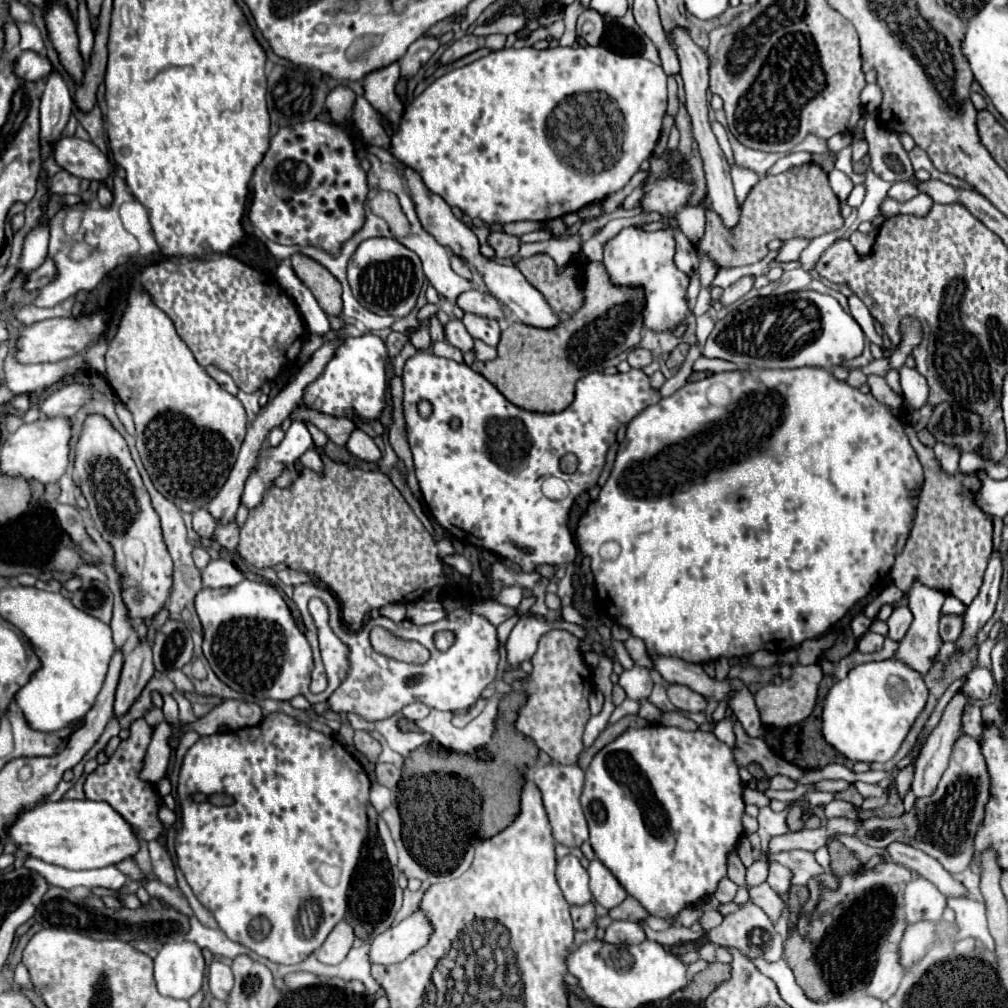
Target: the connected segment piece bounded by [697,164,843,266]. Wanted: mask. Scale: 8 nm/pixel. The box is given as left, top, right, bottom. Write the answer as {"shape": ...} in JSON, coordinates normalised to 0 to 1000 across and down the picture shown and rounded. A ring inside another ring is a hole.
{"shape":[[[797,163],[797,165],[787,165],[775,173],[761,173],[759,177],[755,177],[743,190],[741,198],[735,204],[735,220],[733,224],[723,230],[717,222],[715,216],[707,210],[701,208],[701,224],[699,224],[699,234],[697,238],[691,242],[693,250],[703,252],[711,264],[735,264],[735,262],[749,262],[753,258],[757,258],[761,254],[761,240],[765,238],[781,238],[781,236],[809,236],[820,230],[826,230],[830,226],[836,224],[836,214],[832,210],[832,198],[826,192],[822,179],[820,179],[820,171],[811,165],[811,163]]]}

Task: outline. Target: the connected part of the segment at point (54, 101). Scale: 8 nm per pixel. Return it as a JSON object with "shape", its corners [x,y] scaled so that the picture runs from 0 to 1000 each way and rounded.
{"shape":[[[53,69],[47,75],[45,91],[41,97],[41,155],[49,155],[51,139],[59,137],[68,115],[70,115],[70,91],[64,77]]]}

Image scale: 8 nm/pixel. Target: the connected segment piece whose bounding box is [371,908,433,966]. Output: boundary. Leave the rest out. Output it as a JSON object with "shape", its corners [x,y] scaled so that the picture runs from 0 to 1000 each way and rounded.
{"shape":[[[414,901],[394,919],[378,925],[368,935],[368,954],[372,956],[392,956],[420,940],[428,931],[428,913],[424,907]]]}

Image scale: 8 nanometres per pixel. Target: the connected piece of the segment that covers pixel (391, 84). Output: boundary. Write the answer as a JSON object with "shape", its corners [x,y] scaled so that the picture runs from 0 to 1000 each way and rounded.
{"shape":[[[396,63],[382,65],[378,69],[372,69],[362,75],[360,85],[362,85],[362,97],[364,101],[380,113],[380,117],[386,121],[388,129],[396,129],[398,113],[400,113],[400,103],[396,101],[392,93],[392,83],[396,79]]]}

